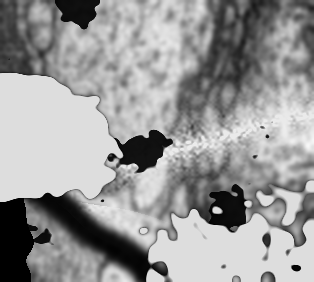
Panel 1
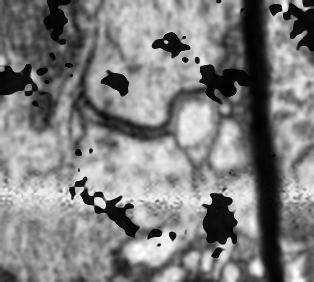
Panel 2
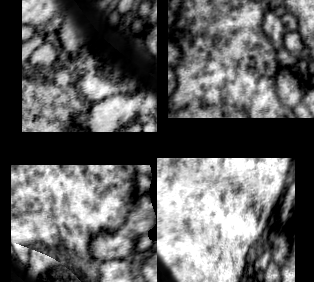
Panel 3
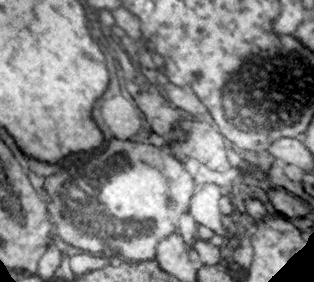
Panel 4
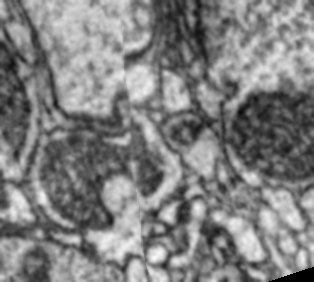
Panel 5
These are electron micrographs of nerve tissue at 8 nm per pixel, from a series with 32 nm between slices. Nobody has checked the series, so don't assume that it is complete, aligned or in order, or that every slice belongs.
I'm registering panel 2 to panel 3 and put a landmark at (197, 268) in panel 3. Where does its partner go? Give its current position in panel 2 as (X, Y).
(157, 71)

